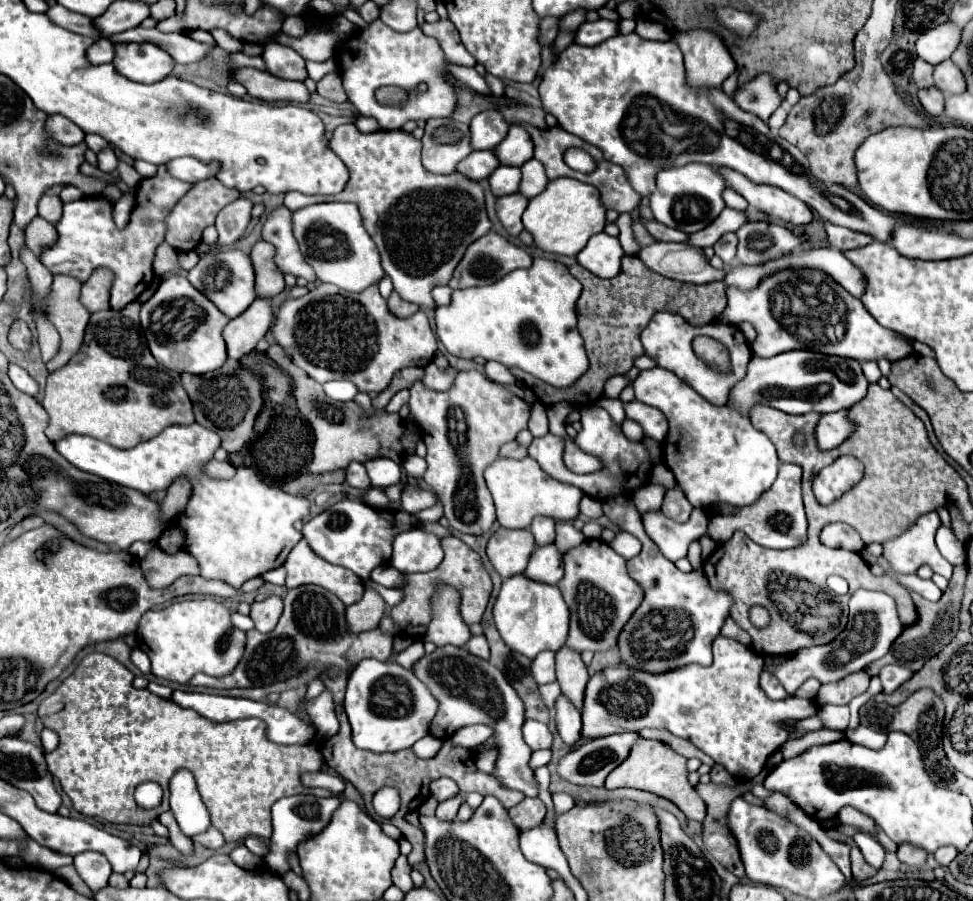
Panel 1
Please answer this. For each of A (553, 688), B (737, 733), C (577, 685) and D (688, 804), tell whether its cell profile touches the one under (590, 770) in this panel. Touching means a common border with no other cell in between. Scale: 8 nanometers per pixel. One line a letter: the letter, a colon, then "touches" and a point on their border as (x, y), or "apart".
A: apart
B: touches (628, 731)
C: apart
D: touches (621, 762)

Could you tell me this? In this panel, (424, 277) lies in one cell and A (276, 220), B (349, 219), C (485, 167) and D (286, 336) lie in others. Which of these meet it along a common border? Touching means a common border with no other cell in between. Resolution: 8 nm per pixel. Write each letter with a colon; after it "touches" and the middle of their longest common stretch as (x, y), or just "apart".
A: touches (287, 208)
B: touches (361, 221)
C: touches (467, 176)
D: touches (423, 309)

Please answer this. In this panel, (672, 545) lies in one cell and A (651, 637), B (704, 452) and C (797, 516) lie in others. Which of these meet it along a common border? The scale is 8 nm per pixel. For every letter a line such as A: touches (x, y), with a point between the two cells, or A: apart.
A: touches (653, 542)
B: touches (700, 508)
C: touches (707, 524)

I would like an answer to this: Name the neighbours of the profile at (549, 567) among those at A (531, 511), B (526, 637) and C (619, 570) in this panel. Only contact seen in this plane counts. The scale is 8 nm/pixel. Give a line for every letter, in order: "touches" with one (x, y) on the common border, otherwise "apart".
A: apart
B: touches (538, 581)
C: touches (563, 569)

